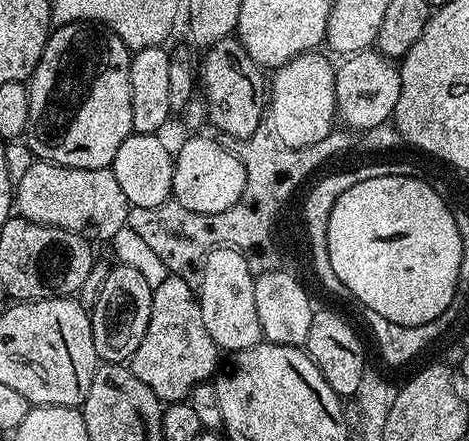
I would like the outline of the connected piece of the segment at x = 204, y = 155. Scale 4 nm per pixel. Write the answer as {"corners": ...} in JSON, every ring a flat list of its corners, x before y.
{"corners":[[190,138,174,154,173,201,197,214,224,212,224,208,232,208,244,192,246,173,241,157,214,138]]}

